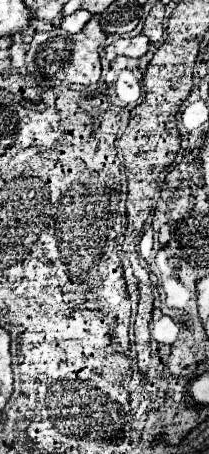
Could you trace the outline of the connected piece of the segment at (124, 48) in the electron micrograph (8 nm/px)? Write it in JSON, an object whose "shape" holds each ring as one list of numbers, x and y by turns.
{"shape":[[144,34,138,36,124,36,114,40,110,46,104,48,106,52,114,52,120,56,128,56,128,58,140,58,148,52,148,38]]}

